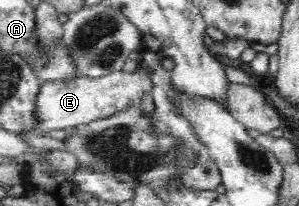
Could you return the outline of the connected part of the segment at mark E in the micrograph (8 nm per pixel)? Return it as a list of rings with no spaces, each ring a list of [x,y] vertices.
[[[142,63],[132,73],[125,73],[121,68],[108,72],[107,75],[93,77],[77,77],[69,82],[41,82],[38,95],[39,116],[43,123],[35,131],[37,136],[57,129],[70,129],[80,124],[87,124],[97,119],[108,119],[111,115],[130,110],[141,103],[141,97],[147,91],[153,91],[154,71]]]

